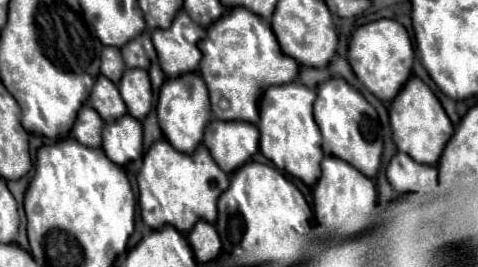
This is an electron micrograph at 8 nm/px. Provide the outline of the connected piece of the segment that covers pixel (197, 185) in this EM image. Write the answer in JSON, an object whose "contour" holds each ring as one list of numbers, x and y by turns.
{"contour":[[167,140,155,142,143,160,143,168,137,174,139,184,139,210,143,222,151,228,165,224,179,232,189,232,197,220,217,220,217,198,229,186,229,178,217,168,209,150,201,144,193,154,177,152]]}

